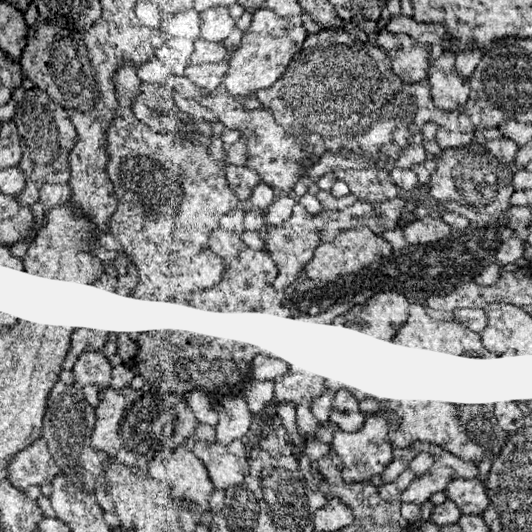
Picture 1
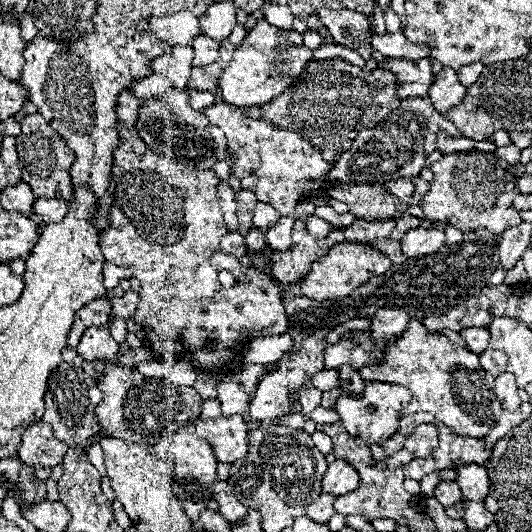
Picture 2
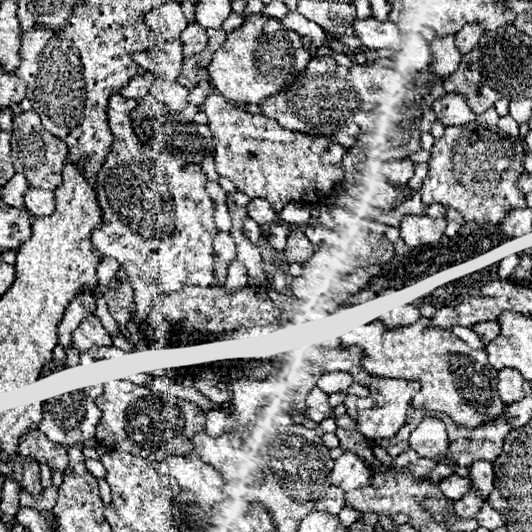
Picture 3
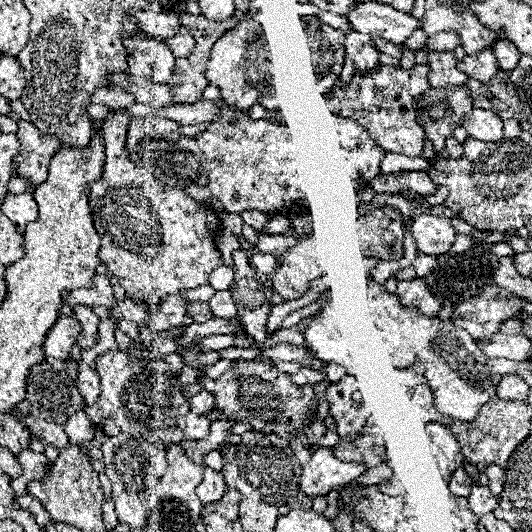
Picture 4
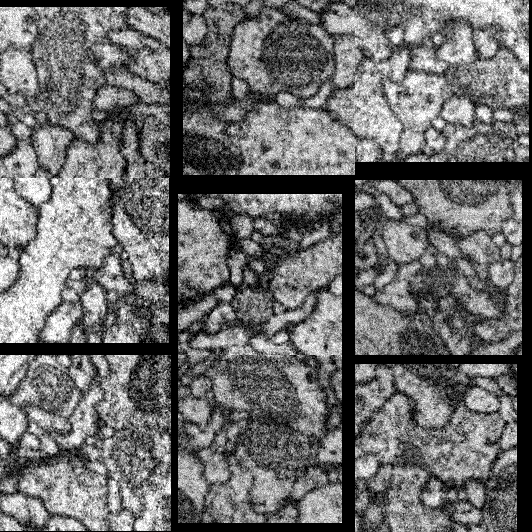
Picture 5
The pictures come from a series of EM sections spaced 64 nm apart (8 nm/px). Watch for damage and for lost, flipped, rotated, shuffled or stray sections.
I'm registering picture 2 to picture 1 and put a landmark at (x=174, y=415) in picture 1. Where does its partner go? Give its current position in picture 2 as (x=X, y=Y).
(x=176, y=399)

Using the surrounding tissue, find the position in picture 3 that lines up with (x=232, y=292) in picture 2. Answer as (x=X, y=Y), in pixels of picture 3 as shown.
(x=225, y=291)

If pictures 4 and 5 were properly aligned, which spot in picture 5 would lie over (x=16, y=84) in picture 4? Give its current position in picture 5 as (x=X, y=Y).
(x=24, y=86)

